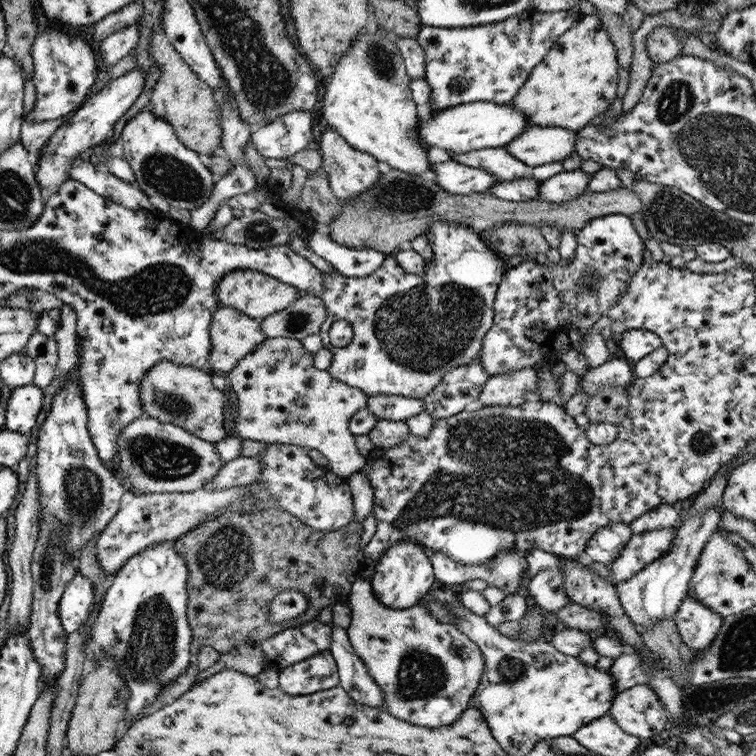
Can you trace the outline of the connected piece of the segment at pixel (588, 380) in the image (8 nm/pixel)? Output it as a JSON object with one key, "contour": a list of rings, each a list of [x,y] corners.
{"contour":[[[612,359],[599,367],[587,370],[578,378],[578,384],[581,391],[585,391],[589,398],[593,398],[599,385],[627,386],[632,378],[630,362],[626,359]]]}

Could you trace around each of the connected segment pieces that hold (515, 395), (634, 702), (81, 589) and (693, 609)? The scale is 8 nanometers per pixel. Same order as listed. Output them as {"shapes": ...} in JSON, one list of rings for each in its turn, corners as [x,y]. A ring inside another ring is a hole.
{"shapes":[[[[532,367],[490,376],[478,394],[482,406],[508,406],[523,402],[531,392],[537,394],[537,374]]],[[[635,685],[616,694],[608,716],[630,736],[651,738],[668,726],[668,714],[649,685]]],[[[83,575],[75,576],[65,585],[57,602],[57,616],[66,634],[79,630],[85,624],[93,605],[93,585]]],[[[692,595],[685,596],[673,617],[679,638],[697,653],[709,648],[722,620]]]]}

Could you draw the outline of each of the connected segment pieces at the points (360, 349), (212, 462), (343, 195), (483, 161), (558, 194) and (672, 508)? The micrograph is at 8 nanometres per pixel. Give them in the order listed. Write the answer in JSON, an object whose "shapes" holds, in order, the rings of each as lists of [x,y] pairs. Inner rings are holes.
{"shapes":[[[[431,222],[421,239],[432,251],[432,258],[423,266],[423,274],[404,273],[391,255],[375,272],[365,277],[322,274],[320,299],[325,305],[325,320],[319,327],[318,335],[321,347],[332,355],[326,370],[331,378],[361,390],[367,397],[395,395],[423,398],[449,369],[466,366],[478,358],[483,335],[491,326],[495,292],[507,267],[505,259],[489,248],[482,235],[453,222]],[[335,320],[349,323],[352,328],[350,344],[343,347],[330,344],[328,328]]],[[[141,415],[125,425],[117,435],[115,458],[110,466],[128,491],[133,493],[173,493],[201,490],[219,469],[221,458],[215,452],[215,443],[197,438],[180,426],[158,421],[157,418]]],[[[324,130],[319,137],[319,153],[321,153],[321,169],[327,173],[329,188],[339,203],[347,202],[349,198],[357,196],[359,192],[369,190],[377,178],[379,170],[377,169],[377,160],[361,150],[355,150],[350,144],[347,144],[333,130]]],[[[505,146],[470,150],[465,153],[449,153],[449,158],[457,164],[489,171],[496,182],[513,181],[519,177],[530,176],[526,164],[519,162]]],[[[579,168],[560,172],[547,180],[540,181],[537,198],[541,201],[551,201],[551,203],[570,201],[586,192],[590,177]]],[[[681,503],[661,504],[648,510],[628,524],[631,527],[631,534],[639,534],[646,530],[675,528],[683,517],[683,510],[684,505]]]]}

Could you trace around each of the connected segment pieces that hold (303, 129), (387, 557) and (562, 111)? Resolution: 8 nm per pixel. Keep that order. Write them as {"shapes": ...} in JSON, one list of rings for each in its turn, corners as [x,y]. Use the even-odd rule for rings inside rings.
{"shapes":[[[[309,109],[291,111],[254,128],[251,143],[265,159],[285,159],[310,145],[315,122],[316,116]]],[[[403,539],[389,545],[376,560],[370,577],[370,589],[375,599],[392,609],[406,609],[424,601],[436,582],[428,557],[429,553],[411,539]]],[[[593,14],[583,16],[575,26],[557,36],[547,54],[537,62],[525,78],[509,105],[527,117],[527,126],[560,126],[571,131],[585,127],[587,122],[609,108],[617,89],[616,50],[602,22]]]]}

